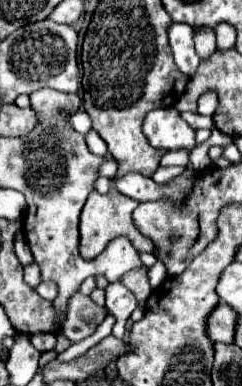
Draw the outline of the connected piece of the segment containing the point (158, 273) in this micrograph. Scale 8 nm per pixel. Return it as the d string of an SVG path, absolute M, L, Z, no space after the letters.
M154 248L153 254L154 256L156 256L157 261L154 266L149 269L148 276L150 285L152 285L151 287L153 289L156 289L158 288L158 286L160 286L160 284L162 284L162 282L166 280L168 275L164 264L162 263L160 258L158 258L158 251L156 250L156 248Z

